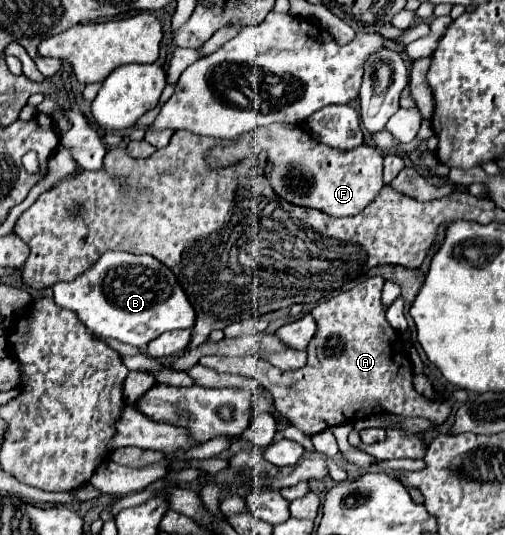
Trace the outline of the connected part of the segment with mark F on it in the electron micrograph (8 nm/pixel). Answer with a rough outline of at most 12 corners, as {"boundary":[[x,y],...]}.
{"boundary":[[279,123],[212,148],[213,167],[263,149],[277,195],[333,217],[385,187],[383,155],[339,151]]}

